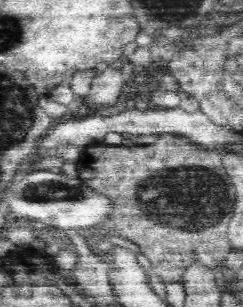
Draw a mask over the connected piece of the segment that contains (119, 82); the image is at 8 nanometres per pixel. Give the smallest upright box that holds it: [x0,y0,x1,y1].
[86,67,127,106]

